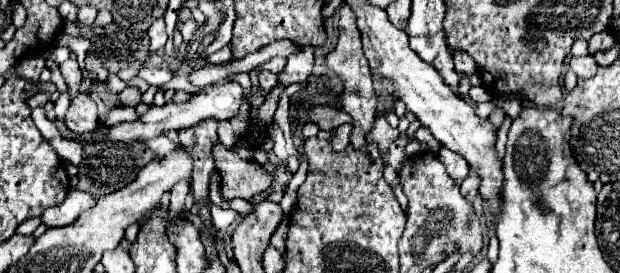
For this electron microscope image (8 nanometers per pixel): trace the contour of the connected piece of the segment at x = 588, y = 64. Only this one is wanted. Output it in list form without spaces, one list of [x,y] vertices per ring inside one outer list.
[[[582,56],[582,58],[572,58],[570,60],[570,70],[578,76],[578,78],[592,78],[598,70],[598,64],[594,60],[594,56]]]

